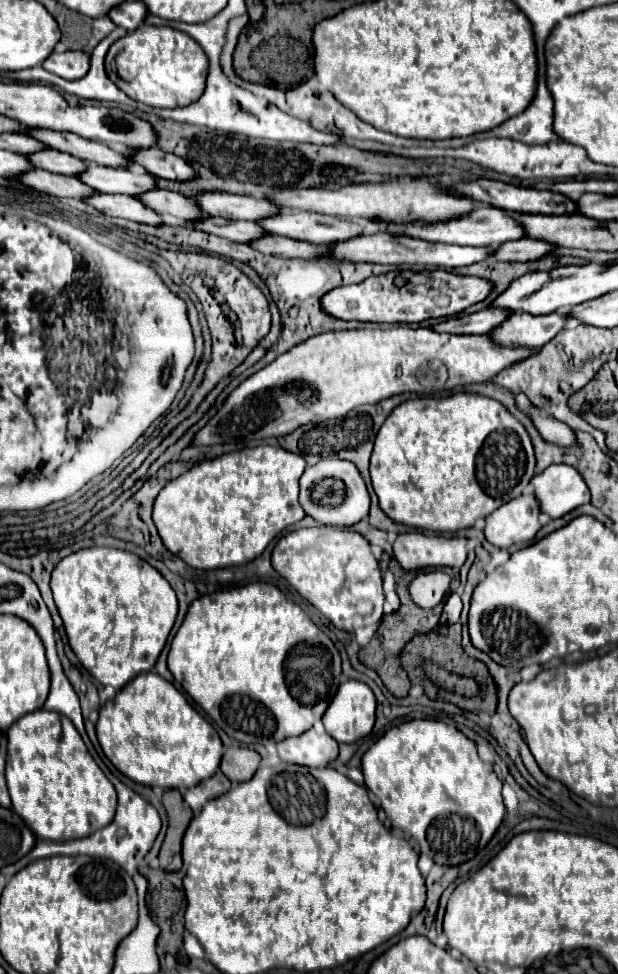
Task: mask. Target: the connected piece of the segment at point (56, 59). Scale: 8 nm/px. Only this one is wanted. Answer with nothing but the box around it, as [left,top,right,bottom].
[43,50,89,80]

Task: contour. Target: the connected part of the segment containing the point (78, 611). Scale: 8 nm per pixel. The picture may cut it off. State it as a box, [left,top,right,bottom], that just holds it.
[51,548,177,690]

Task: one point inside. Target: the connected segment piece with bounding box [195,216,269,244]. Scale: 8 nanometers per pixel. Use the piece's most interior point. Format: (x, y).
(246, 232)

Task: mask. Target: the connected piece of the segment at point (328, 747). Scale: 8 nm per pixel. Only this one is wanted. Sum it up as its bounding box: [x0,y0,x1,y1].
[277,730,339,766]

